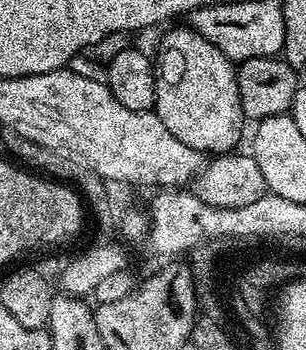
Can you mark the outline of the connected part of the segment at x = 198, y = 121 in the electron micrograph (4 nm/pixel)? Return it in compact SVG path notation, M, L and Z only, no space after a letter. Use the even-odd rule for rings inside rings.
M189 26L174 28L158 44L158 56L154 66L154 81L156 82L156 102L153 111L172 130L184 146L192 146L200 153L230 154L235 151L238 139L242 136L244 117L240 106L240 90L238 89L238 74L235 65L208 38L194 31Z

